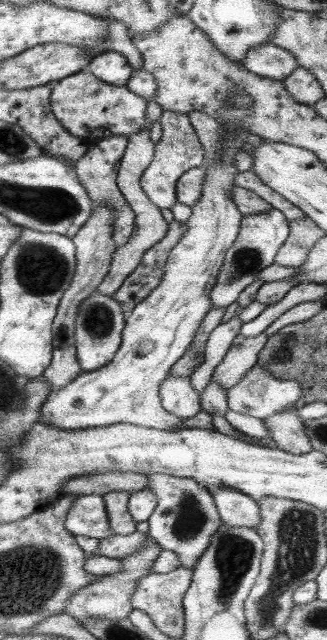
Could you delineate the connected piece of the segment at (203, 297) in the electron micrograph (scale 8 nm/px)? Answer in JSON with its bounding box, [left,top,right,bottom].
[38,92,254,432]

